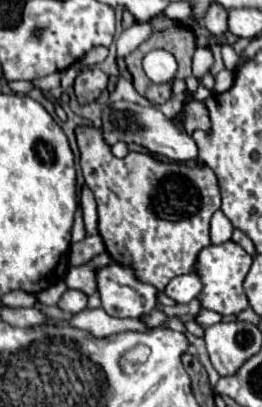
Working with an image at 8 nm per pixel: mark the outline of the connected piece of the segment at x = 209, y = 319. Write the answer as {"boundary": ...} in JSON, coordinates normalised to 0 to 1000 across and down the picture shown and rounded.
{"boundary":[[[771,759],[744,781],[744,789],[775,806],[798,803],[844,786],[847,776],[840,771],[790,759]]]}

